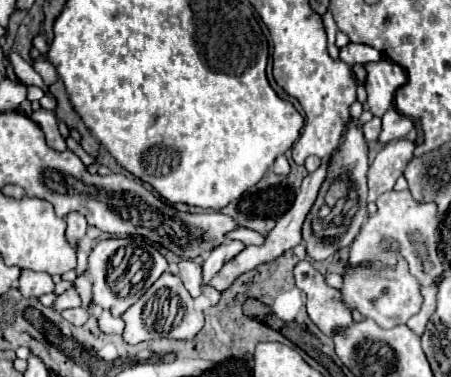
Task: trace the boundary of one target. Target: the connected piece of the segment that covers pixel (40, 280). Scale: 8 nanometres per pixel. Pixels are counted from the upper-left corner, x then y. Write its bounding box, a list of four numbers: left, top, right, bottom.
[18,270,54,298]

